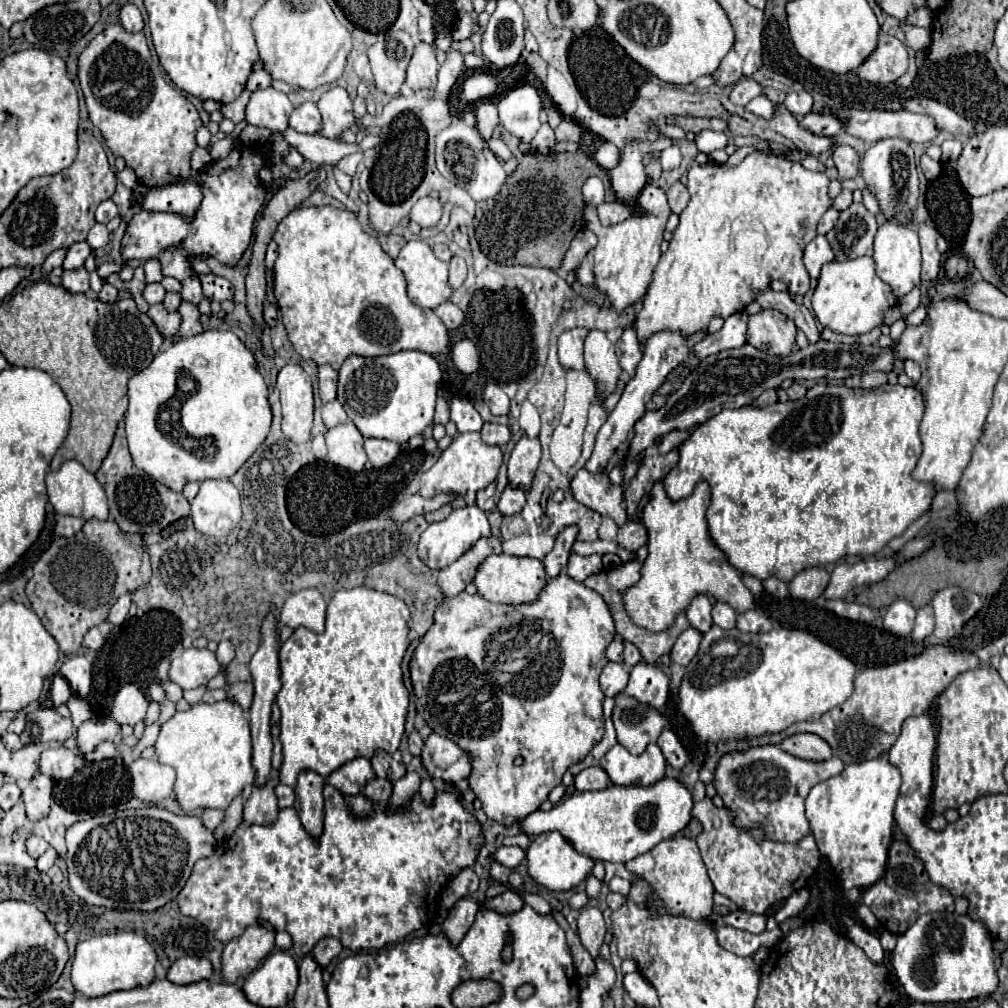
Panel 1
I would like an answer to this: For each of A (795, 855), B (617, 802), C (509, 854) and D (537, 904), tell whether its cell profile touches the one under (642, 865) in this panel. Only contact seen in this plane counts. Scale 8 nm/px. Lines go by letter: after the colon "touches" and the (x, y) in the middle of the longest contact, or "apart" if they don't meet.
A: touches (704, 864)
B: touches (653, 847)
C: apart
D: apart

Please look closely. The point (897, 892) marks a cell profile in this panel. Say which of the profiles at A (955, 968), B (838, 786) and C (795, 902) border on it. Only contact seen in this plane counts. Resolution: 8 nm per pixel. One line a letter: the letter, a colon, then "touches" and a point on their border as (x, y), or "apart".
A: touches (922, 914)
B: touches (885, 866)
C: apart

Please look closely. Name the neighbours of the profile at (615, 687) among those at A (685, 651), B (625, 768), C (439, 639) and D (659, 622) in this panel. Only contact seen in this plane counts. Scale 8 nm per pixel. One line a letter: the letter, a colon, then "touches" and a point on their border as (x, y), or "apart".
A: apart
B: apart
C: touches (598, 681)
D: apart

